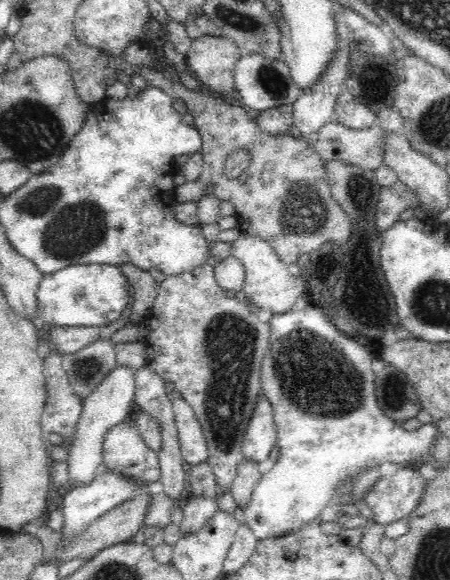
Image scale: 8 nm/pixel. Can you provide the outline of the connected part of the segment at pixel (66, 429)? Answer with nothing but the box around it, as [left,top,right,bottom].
[41,350,83,443]

